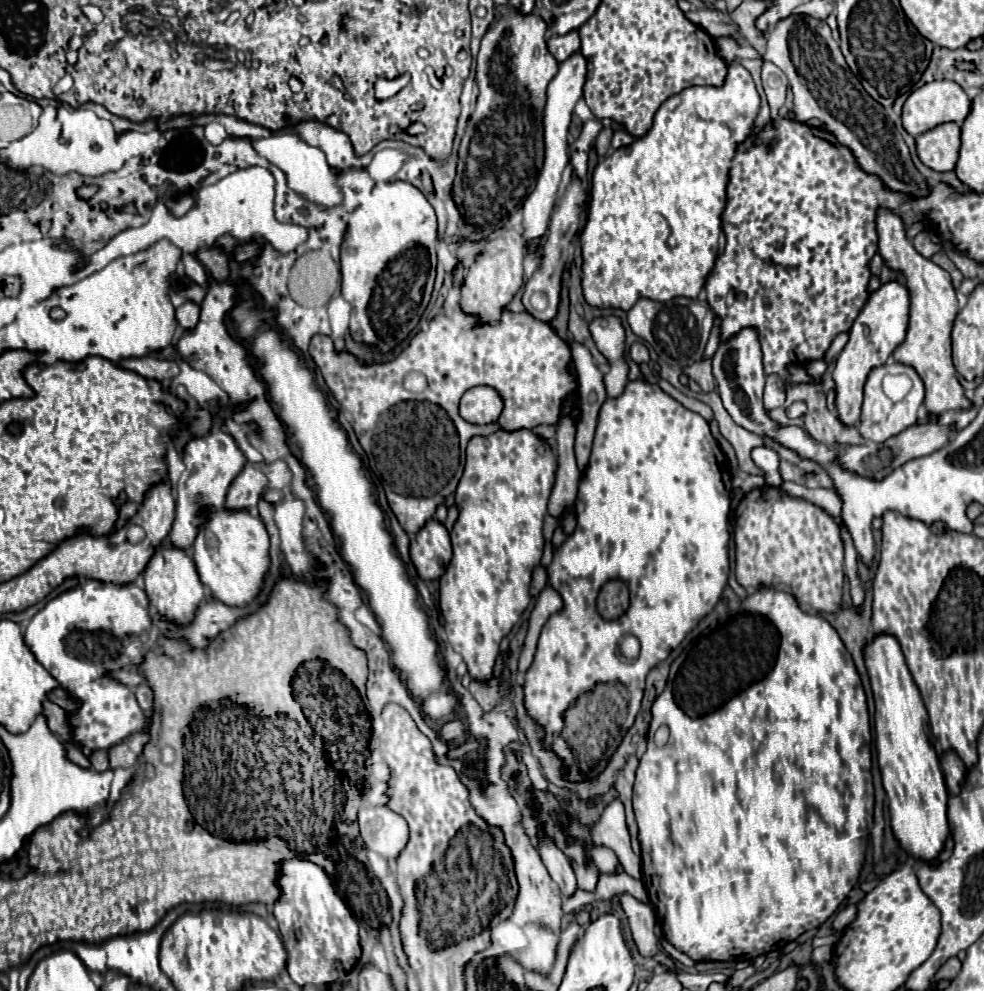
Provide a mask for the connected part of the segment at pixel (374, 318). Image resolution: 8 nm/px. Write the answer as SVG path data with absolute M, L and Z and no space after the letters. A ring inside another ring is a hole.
M406 181L374 185L366 203L362 203L348 221L340 249L342 297L352 305L350 331L356 341L378 343L380 351L390 351L418 325L434 287L436 277L436 213L424 193Z

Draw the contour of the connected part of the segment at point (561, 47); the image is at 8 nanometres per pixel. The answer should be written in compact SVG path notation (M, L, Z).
M570 31L570 35L562 35L562 37L550 37L546 41L548 51L554 55L554 59L558 63L566 61L570 55L580 51L580 37L578 31Z

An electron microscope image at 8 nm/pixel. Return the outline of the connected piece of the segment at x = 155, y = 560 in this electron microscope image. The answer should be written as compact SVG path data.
M164 541L162 545L156 547L142 575L144 575L144 585L146 585L144 589L152 605L158 607L164 619L170 619L182 625L190 623L190 615L194 615L194 607L198 607L198 603L204 599L204 585L200 581L200 575L196 571L192 557L184 549L174 547L170 541Z

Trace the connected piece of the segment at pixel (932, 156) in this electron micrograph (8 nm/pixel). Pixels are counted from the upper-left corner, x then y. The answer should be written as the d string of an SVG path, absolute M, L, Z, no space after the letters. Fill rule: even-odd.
M956 123L938 125L916 137L916 151L920 161L940 173L954 169L960 149L960 127Z

